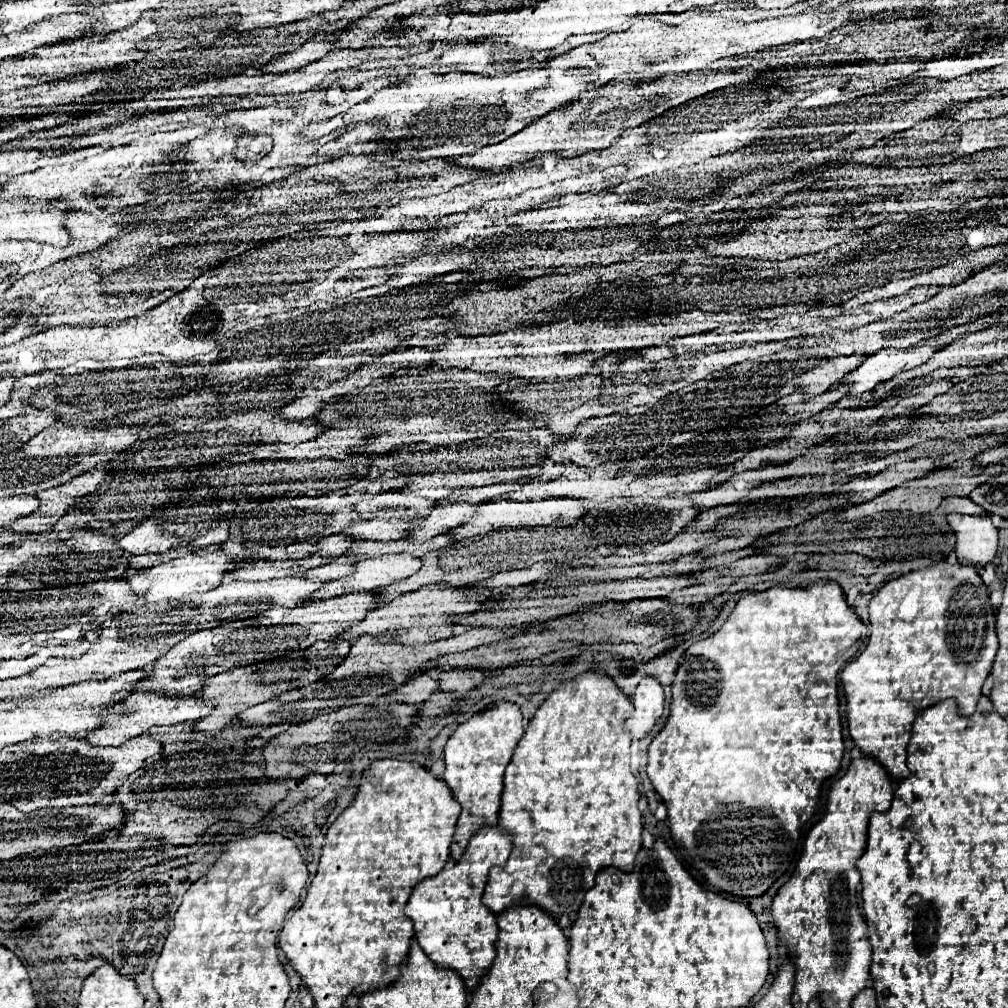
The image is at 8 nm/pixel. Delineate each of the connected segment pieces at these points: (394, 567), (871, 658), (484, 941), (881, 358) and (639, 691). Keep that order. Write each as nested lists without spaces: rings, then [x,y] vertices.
[[[394,554],[394,556],[380,556],[358,562],[354,568],[356,572],[352,576],[330,580],[322,586],[320,598],[332,598],[332,596],[344,596],[354,592],[370,592],[380,586],[388,586],[392,582],[410,578],[416,574],[422,566],[420,558],[414,558],[410,554]]]
[[[948,558],[882,584],[870,600],[870,626],[872,634],[864,652],[848,662],[840,674],[846,698],[848,734],[864,756],[874,758],[894,780],[900,780],[908,774],[906,746],[918,712],[946,698],[956,700],[960,716],[976,712],[976,702],[982,696],[982,684],[992,670],[998,650],[996,616],[988,600],[988,588],[976,568],[958,566],[954,558]]]
[[[484,826],[470,840],[460,862],[448,862],[440,874],[422,880],[404,908],[404,914],[414,922],[416,942],[424,954],[442,970],[448,968],[458,972],[468,992],[472,992],[472,986],[480,982],[480,974],[484,974],[484,970],[492,966],[492,958],[496,958],[494,944],[498,938],[498,924],[496,916],[482,904],[482,894],[490,868],[504,866],[510,858],[510,850],[510,834],[500,826]]]
[[[914,346],[910,350],[894,350],[886,348],[874,356],[868,356],[856,370],[846,374],[840,384],[848,386],[846,396],[858,396],[868,390],[874,390],[878,384],[888,382],[898,372],[912,370],[932,358],[936,346]]]
[[[652,676],[644,678],[632,696],[632,704],[634,704],[634,728],[630,734],[636,740],[642,740],[646,734],[652,732],[652,728],[660,722],[664,714],[662,686]]]

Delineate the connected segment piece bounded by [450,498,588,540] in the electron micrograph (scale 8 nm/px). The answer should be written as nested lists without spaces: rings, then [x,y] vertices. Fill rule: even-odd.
[[[548,498],[540,502],[516,502],[516,500],[498,500],[498,502],[488,502],[476,506],[478,514],[470,524],[464,524],[460,528],[450,530],[450,534],[456,540],[472,538],[476,534],[488,534],[494,530],[504,530],[504,528],[532,528],[532,526],[574,526],[580,518],[588,514],[584,504],[574,498]]]

